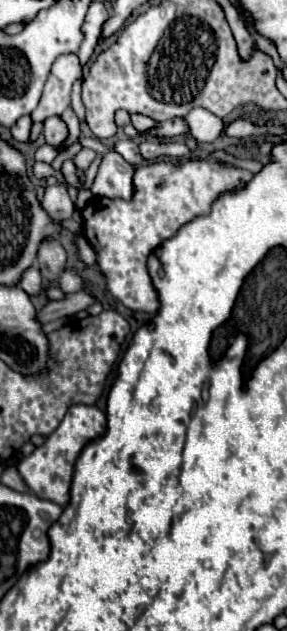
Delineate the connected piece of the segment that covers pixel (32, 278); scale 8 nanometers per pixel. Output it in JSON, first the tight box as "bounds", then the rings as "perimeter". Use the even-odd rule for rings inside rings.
{"bounds":[19,268,43,296],"perimeter":[[[29,268],[29,270],[23,274],[23,278],[21,278],[19,286],[21,286],[29,296],[39,296],[39,294],[43,292],[41,272],[39,272],[37,268]]]}

